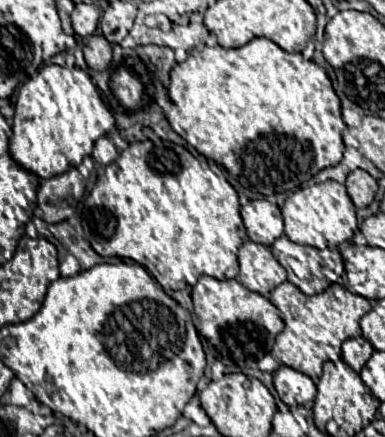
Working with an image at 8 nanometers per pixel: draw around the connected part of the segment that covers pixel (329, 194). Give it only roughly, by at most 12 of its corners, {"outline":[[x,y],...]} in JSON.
{"outline":[[334,180],[296,190],[284,234],[318,250],[348,242],[356,208]]}

